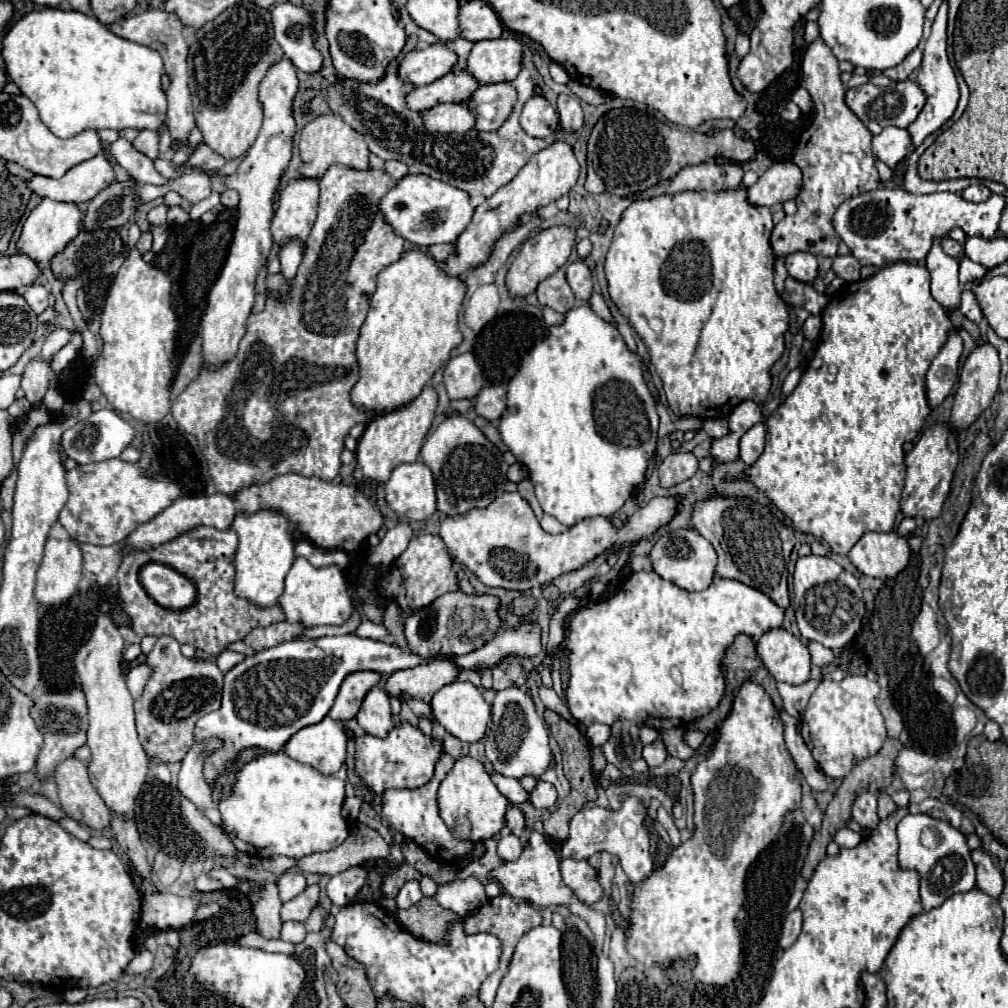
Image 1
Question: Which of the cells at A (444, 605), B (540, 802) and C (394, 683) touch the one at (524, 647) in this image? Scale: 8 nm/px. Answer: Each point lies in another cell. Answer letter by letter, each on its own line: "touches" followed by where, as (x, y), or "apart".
A: touches (476, 648)
B: apart
C: touches (456, 663)

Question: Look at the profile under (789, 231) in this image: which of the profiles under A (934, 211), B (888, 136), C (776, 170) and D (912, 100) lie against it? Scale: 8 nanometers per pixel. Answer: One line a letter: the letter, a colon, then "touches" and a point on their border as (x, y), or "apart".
A: touches (843, 202)
B: touches (872, 150)
C: touches (801, 174)
D: touches (856, 116)

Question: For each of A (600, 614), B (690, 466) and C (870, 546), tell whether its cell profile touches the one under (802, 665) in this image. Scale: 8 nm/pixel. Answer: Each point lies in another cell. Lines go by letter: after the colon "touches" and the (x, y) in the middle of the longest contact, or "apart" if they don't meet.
A: touches (765, 631)
B: apart
C: apart

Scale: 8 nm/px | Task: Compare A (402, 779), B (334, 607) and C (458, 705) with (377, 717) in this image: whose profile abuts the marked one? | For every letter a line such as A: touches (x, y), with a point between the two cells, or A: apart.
A: touches (380, 736)
B: apart
C: apart

